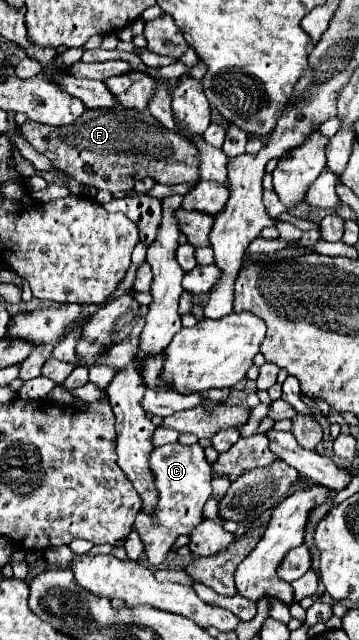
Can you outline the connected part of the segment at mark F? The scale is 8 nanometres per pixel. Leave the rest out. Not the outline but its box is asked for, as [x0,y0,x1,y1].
[21,106,199,194]

